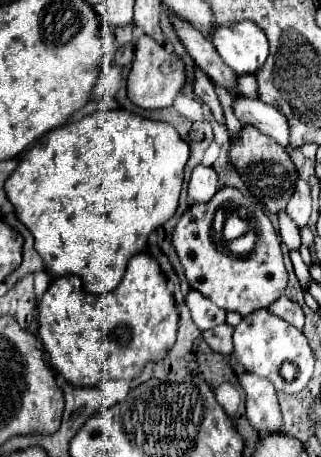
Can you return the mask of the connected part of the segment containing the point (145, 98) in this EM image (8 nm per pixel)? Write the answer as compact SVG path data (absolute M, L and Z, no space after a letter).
M141 35L135 41L135 59L133 59L133 67L127 77L127 95L135 105L139 105L143 109L171 107L175 97L183 91L185 77L187 77L187 67L181 57L177 57L175 53L169 53L153 37Z

